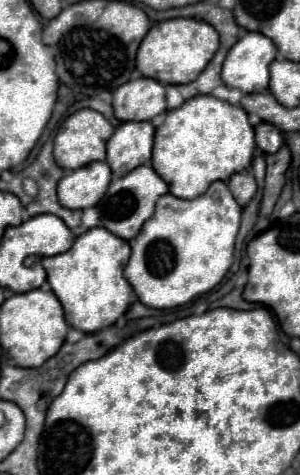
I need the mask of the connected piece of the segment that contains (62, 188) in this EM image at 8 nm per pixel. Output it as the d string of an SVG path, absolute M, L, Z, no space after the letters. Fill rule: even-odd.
M92 162L84 168L66 172L58 182L58 200L70 210L92 208L104 196L110 178L112 174L106 162Z

